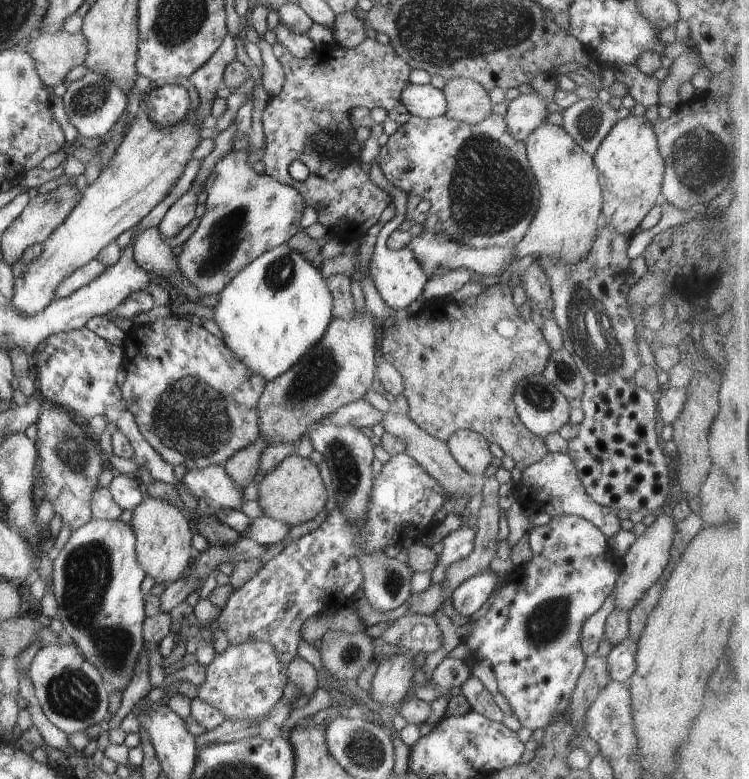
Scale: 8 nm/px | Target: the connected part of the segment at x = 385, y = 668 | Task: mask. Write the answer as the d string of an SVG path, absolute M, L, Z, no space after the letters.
M408 655L388 657L372 676L370 697L381 705L397 704L412 689L418 669Z

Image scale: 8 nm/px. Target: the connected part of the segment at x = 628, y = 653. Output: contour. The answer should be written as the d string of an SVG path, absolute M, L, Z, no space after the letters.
M628 636L615 646L607 657L607 667L612 681L628 684L636 670L637 644Z

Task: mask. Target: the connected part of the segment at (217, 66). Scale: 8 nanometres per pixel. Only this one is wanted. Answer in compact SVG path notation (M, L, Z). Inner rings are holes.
M227 32L218 50L197 71L188 76L200 97L198 109L195 111L199 121L205 122L205 118L211 113L215 96L225 91L223 72L228 64L236 59L236 40Z

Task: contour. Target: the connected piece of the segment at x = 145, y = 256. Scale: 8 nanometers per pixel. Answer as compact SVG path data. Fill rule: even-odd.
M156 226L136 236L132 252L136 264L142 270L168 278L171 284L188 295L192 302L197 302L197 299L204 294L186 280L180 270L177 256L173 255L172 248L173 246L164 240Z

